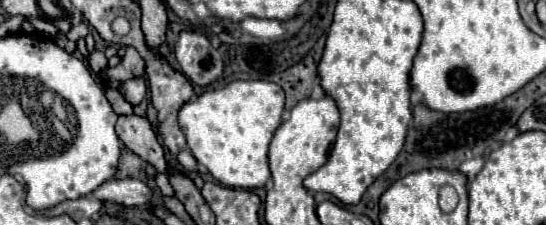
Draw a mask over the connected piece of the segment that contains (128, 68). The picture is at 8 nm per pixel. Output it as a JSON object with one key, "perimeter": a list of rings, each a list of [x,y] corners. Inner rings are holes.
{"perimeter":[[[129,47],[125,57],[123,57],[123,63],[117,65],[117,67],[107,69],[105,79],[109,81],[111,87],[117,87],[121,81],[143,77],[143,75],[145,75],[145,63],[143,63],[143,59],[141,59],[141,55],[135,49]]]}

